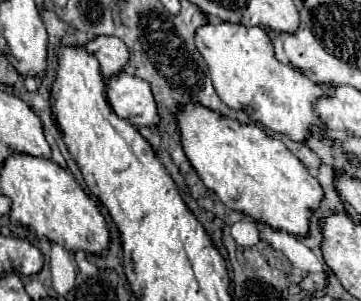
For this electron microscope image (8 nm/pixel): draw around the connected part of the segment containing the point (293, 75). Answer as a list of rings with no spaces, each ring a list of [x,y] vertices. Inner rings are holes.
[[[220,21],[198,27],[194,39],[208,63],[214,89],[228,107],[246,109],[254,121],[260,121],[276,133],[286,133],[294,141],[304,141],[310,133],[310,125],[324,127],[312,109],[324,89],[304,77],[298,69],[280,63],[274,57],[274,47],[264,29]]]

